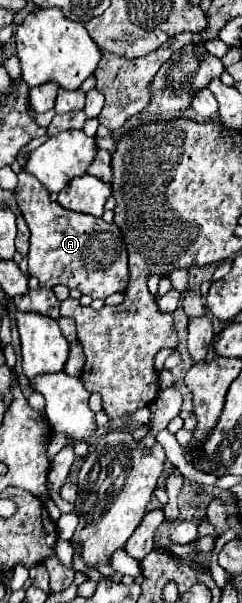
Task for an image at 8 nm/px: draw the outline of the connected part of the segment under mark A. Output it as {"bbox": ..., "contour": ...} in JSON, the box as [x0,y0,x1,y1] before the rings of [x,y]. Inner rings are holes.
{"bbox":[16,172,128,300],"contour":[[[28,172],[18,174],[16,190],[16,202],[28,228],[32,230],[28,272],[40,280],[40,288],[54,288],[64,284],[102,300],[128,288],[128,254],[116,224],[62,208],[58,202],[50,200],[48,190]]]}

